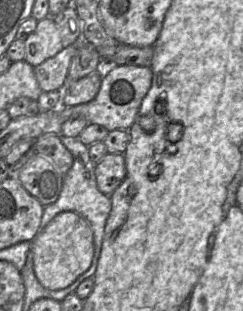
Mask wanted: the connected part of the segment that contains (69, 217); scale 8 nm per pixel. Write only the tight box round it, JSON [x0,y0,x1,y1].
[31,211,94,290]

